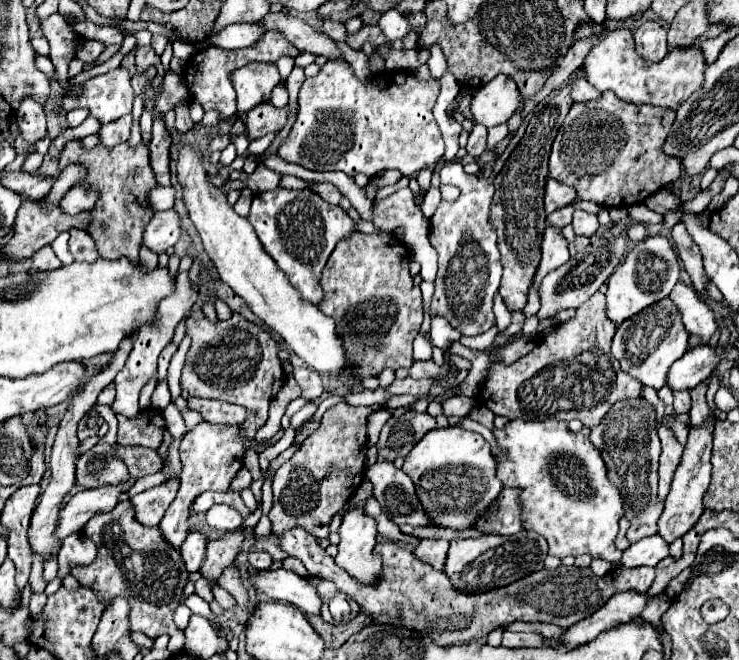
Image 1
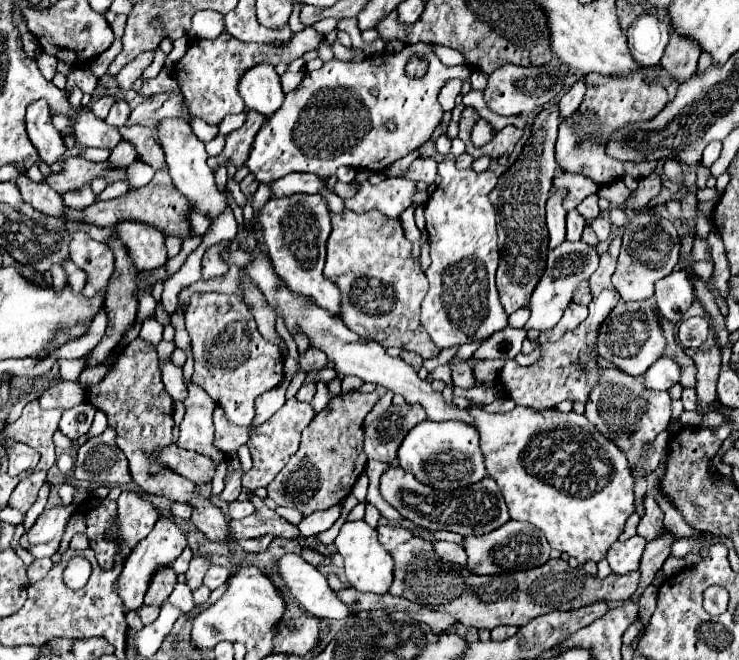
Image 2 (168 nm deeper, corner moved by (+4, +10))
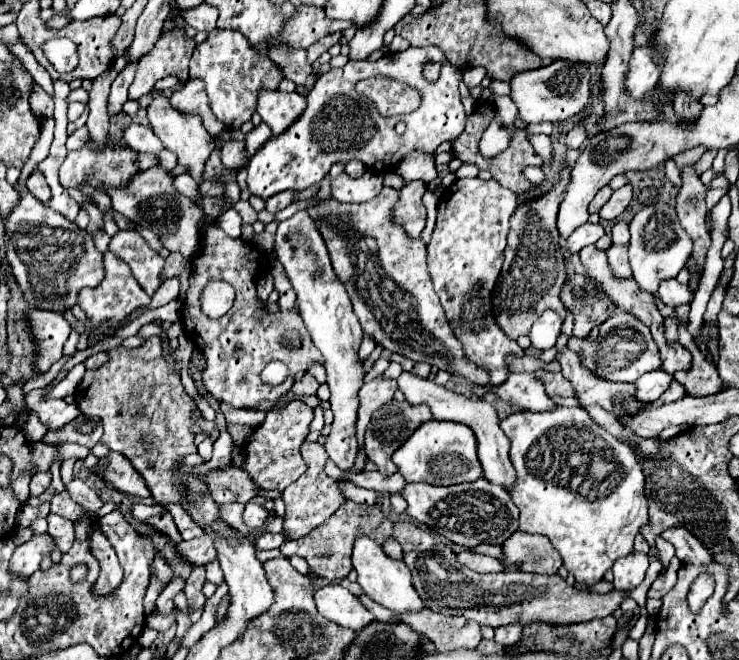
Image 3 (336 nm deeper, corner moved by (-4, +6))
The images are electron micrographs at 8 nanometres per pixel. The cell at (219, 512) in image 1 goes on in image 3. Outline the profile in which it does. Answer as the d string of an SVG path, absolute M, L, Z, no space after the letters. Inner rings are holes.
M247 502L247 504L245 504L243 522L245 522L249 528L259 528L259 526L263 526L265 518L267 518L267 510L265 510L261 504L257 504L257 502Z

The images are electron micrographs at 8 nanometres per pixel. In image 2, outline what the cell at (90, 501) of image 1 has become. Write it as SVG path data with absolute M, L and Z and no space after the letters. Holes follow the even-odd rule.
M61 504L55 508L45 510L33 528L27 532L27 552L33 558L45 558L53 556L59 548L59 542L63 538L65 526L73 514L73 504Z

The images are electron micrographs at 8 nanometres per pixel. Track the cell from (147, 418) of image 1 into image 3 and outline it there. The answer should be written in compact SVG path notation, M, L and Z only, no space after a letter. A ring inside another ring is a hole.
M151 336L143 342L143 346L127 350L123 346L109 350L111 360L103 364L97 370L87 370L81 384L75 392L75 402L79 404L81 412L87 416L101 416L105 434L101 438L101 444L109 446L111 450L117 450L129 458L133 468L143 476L147 482L147 488L151 490L151 498L159 504L179 504L183 506L183 490L179 490L179 480L187 476L181 470L179 460L197 452L197 446L193 444L191 434L191 410L195 406L193 398L183 390L181 378L169 370L169 364L161 356L161 340L159 336Z

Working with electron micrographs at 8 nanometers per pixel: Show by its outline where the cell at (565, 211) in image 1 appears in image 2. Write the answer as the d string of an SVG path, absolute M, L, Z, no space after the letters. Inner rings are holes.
M574 209L566 214L566 240L578 241L586 226L585 219Z

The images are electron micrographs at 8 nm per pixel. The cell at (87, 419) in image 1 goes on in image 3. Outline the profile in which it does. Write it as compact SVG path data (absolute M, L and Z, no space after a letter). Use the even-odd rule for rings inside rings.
M81 414L79 418L75 418L75 422L69 422L67 426L59 428L59 430L49 430L45 434L45 440L49 444L63 444L63 442L75 442L87 448L93 448L103 434L103 422L99 416L85 416Z

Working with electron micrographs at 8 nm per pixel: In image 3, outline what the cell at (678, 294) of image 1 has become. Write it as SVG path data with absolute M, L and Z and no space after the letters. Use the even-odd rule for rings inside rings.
M675 278L663 280L657 292L657 298L671 308L679 308L683 304L687 306L693 302L693 290L689 288L689 284L679 284Z

